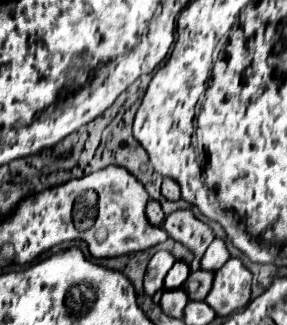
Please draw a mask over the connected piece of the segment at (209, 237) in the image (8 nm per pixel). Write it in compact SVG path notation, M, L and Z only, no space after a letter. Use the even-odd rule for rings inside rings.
M176 210L170 216L166 216L164 230L168 232L170 238L178 240L190 252L194 252L194 256L196 256L194 264L192 264L194 268L198 266L198 262L202 260L206 248L214 240L214 232L210 230L210 226L204 224L204 222L200 222L192 214L192 210Z

